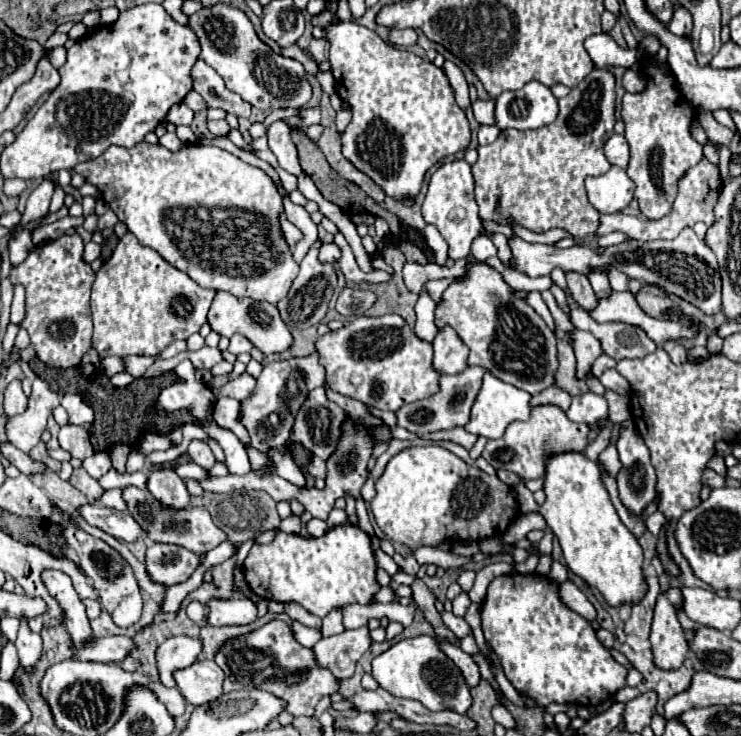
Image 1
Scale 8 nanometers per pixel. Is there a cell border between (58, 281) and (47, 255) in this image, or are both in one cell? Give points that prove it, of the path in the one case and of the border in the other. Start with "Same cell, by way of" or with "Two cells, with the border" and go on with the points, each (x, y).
Same cell, by way of (59, 258)

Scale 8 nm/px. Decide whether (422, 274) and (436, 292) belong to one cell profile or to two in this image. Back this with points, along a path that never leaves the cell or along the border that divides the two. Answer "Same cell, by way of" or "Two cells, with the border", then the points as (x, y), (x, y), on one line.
Two cells, with the border (424, 291), (425, 284), (427, 282), (430, 282), (431, 280), (443, 278), (451, 279), (454, 277), (461, 278)

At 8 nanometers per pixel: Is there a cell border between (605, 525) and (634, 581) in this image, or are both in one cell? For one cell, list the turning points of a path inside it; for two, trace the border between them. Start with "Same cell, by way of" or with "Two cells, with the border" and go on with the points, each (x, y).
Same cell, by way of (624, 556)

